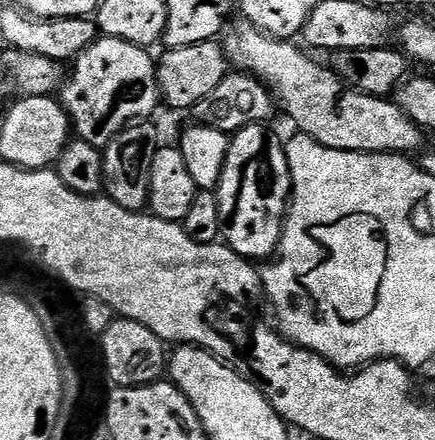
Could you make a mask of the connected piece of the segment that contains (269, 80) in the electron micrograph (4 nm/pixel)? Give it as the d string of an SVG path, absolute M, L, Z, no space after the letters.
M245 17L236 19L227 22L220 36L227 60L233 66L235 63L239 72L261 79L276 100L280 111L298 126L295 128L301 134L337 151L363 151L373 155L385 155L391 150L392 103L389 98L353 91L329 66L321 67L320 64L313 63L301 46L293 47L293 42L275 39L259 31Z

